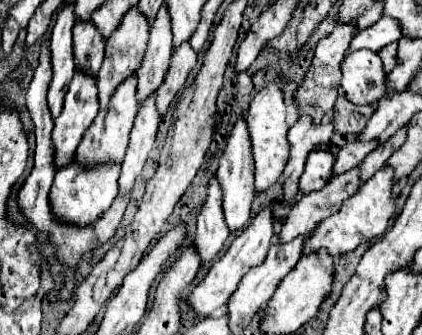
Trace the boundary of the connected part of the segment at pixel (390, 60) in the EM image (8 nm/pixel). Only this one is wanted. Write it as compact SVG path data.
M392 42L392 44L388 44L388 46L384 46L380 52L380 58L382 58L382 62L384 62L384 70L386 72L390 72L390 70L394 70L394 66L398 64L398 46Z

